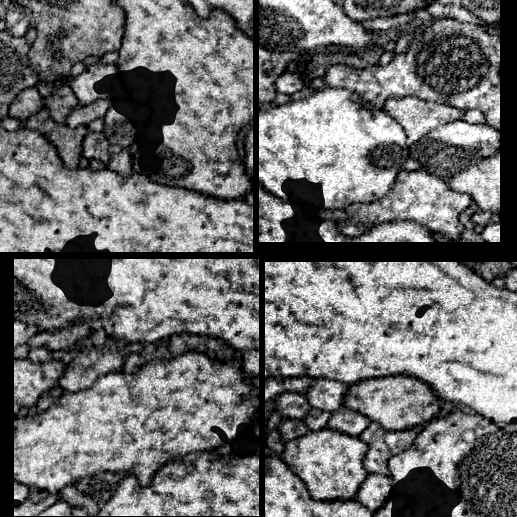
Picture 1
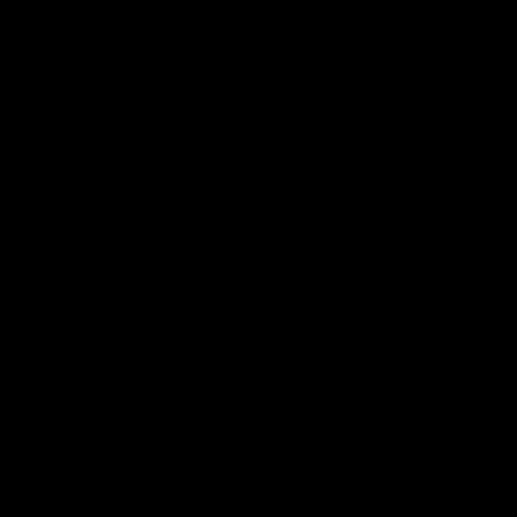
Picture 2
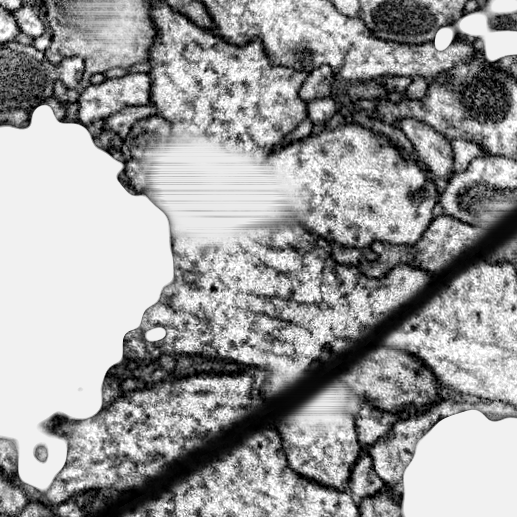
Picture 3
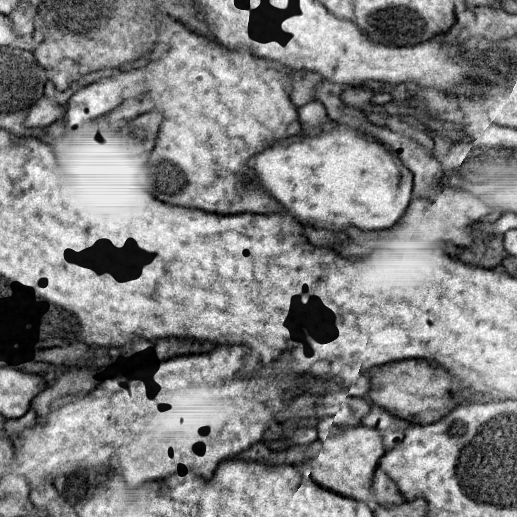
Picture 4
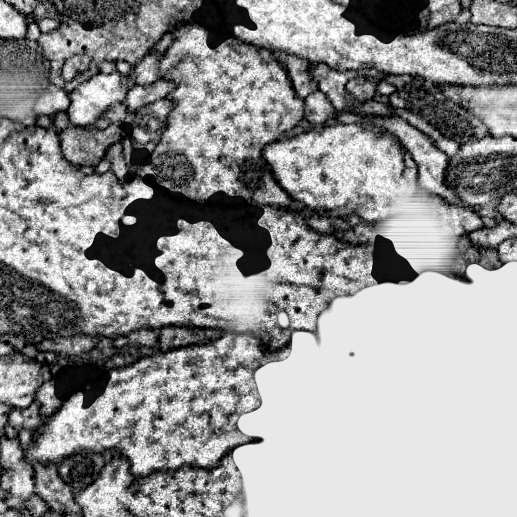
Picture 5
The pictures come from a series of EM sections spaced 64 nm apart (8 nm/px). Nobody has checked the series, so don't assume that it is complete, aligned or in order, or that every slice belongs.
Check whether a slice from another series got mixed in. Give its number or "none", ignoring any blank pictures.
none

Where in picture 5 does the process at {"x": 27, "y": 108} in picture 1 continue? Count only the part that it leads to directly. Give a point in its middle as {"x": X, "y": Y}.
{"x": 53, "y": 100}

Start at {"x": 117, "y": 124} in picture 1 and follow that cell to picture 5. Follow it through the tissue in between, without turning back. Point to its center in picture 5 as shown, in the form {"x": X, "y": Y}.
{"x": 151, "y": 122}

